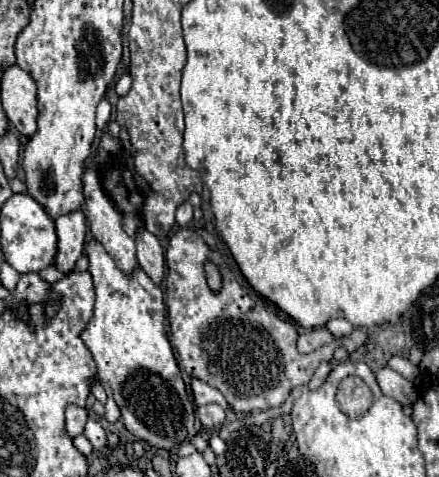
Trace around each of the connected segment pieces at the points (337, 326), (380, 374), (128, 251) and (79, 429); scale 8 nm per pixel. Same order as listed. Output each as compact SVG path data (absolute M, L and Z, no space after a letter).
M331 319L327 325L325 325L335 337L345 337L345 335L351 335L353 333L353 325L345 319Z
M383 367L383 369L375 371L375 379L377 379L383 395L393 397L401 405L413 405L413 401L417 399L415 385L389 367Z
M85 169L83 175L83 195L85 195L85 215L89 221L89 229L93 233L93 237L97 239L105 251L115 259L117 267L125 273L131 275L133 269L137 267L137 257L135 257L135 241L125 233L123 223L121 223L121 213L115 209L111 197L103 191L103 187L99 185L99 173L95 169Z
M67 405L65 423L67 423L67 433L71 437L81 435L85 429L85 423L87 423L87 411L83 407L77 407L77 405Z

